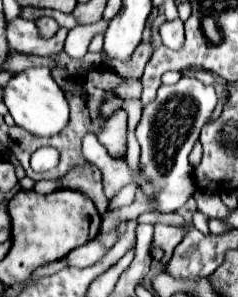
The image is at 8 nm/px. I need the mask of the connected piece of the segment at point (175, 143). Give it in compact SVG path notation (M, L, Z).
M181 76L179 82L171 86L161 84L155 100L143 108L143 116L135 128L135 136L141 146L143 170L143 182L139 188L153 200L153 208L157 212L175 212L195 194L197 186L193 182L189 154L199 138L201 128L209 122L215 104L217 94L213 86L205 86L197 78Z

